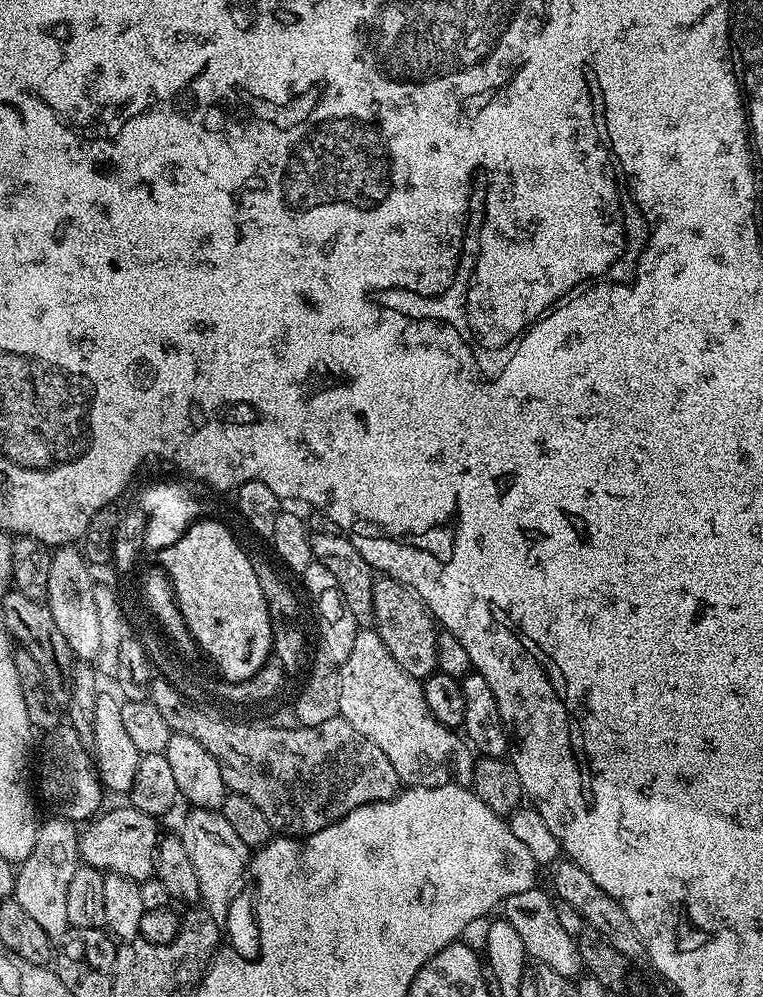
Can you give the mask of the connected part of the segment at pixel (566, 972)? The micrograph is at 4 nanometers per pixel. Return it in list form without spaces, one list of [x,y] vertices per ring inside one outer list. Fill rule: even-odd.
[[[537,886],[530,890],[522,890],[522,894],[510,894],[510,898],[502,901],[503,919],[508,920],[510,926],[514,926],[514,930],[518,930],[519,936],[522,937],[522,946],[533,961],[545,964],[543,967],[547,971],[557,972],[559,976],[579,977],[582,965],[577,937],[566,934],[566,930],[558,926],[556,900],[547,891],[544,893],[542,888]]]

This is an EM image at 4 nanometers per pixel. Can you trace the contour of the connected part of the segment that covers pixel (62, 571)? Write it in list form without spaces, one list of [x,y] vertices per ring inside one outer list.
[[[60,546],[52,553],[50,562],[50,582],[48,583],[47,605],[50,614],[54,614],[54,622],[58,630],[70,646],[73,657],[76,660],[95,661],[98,654],[98,609],[94,607],[94,590],[97,585],[92,581],[93,569],[84,558],[83,551],[76,546]]]

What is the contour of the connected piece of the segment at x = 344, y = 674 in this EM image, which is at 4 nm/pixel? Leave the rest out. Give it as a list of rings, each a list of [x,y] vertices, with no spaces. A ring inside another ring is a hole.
[[[375,630],[357,631],[354,650],[350,650],[350,658],[338,670],[335,698],[338,715],[390,758],[390,766],[394,766],[401,785],[433,788],[449,783],[453,777],[460,782],[471,781],[473,749],[430,714],[423,683],[394,662]]]

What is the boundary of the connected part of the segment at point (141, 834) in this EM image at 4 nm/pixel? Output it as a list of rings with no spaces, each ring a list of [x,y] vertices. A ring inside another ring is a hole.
[[[131,806],[124,808],[112,808],[101,811],[87,825],[88,829],[80,832],[80,858],[83,863],[89,864],[91,868],[96,868],[105,874],[114,872],[119,876],[125,876],[137,882],[153,879],[154,876],[154,857],[156,855],[156,846],[160,842],[162,829],[159,828],[157,817],[142,814],[142,810]]]

